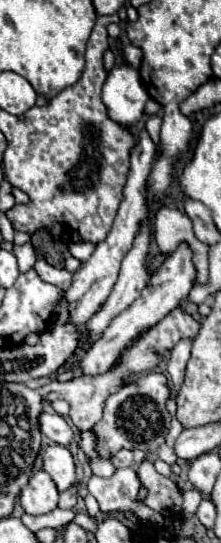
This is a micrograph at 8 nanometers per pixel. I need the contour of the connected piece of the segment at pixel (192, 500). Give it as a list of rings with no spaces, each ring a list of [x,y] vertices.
[[[190,489],[190,491],[184,491],[184,503],[182,503],[182,515],[184,517],[190,517],[194,515],[194,511],[198,509],[202,501],[202,493],[198,489]]]

